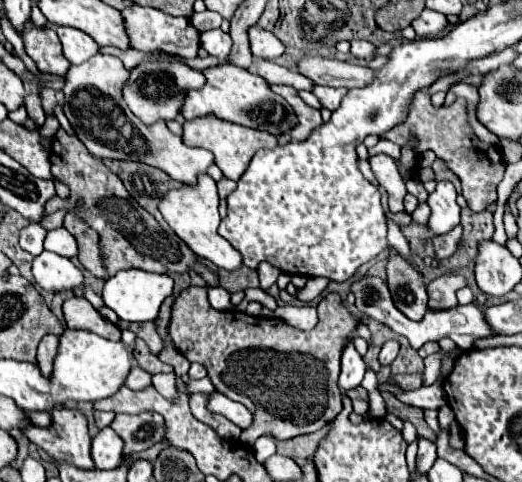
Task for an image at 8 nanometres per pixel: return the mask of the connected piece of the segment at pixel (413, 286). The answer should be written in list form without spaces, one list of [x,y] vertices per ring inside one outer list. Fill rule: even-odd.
[[[391,255],[387,263],[387,283],[399,311],[409,319],[423,319],[427,307],[427,291],[421,273],[399,255]]]

